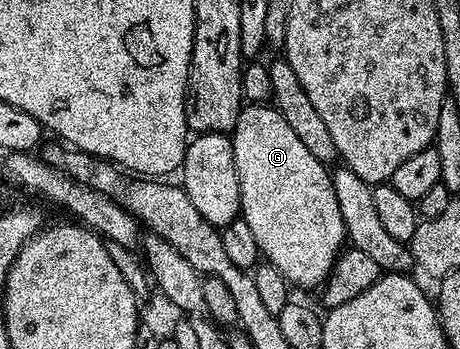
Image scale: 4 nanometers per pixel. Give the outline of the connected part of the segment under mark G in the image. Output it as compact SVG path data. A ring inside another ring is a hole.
M248 104L243 107L236 121L236 126L230 132L232 139L232 147L234 148L234 164L238 168L238 184L240 185L240 213L246 220L246 224L250 224L250 229L254 231L254 240L258 240L258 248L261 255L272 265L278 268L278 272L282 272L282 276L293 287L296 286L316 286L323 287L328 274L334 268L336 259L340 257L346 246L346 235L344 233L344 224L342 222L342 208L338 208L338 196L334 196L334 184L332 183L332 175L329 167L323 162L314 160L314 156L306 149L298 136L292 129L290 124L286 124L286 120L282 120L282 116L278 113L275 106L271 104Z

